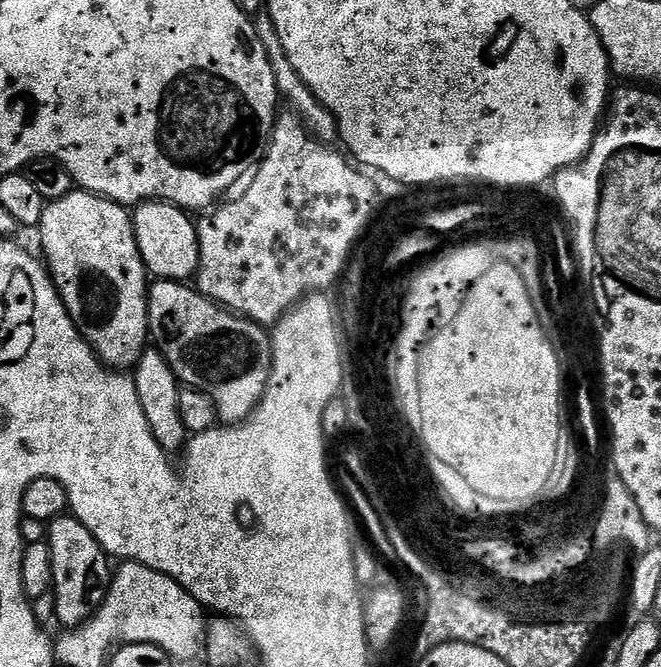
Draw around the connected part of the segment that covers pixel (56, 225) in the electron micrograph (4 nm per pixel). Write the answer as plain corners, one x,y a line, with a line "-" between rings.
73,190
65,197
45,203
44,213
38,225
39,232
48,274
84,341
96,351
96,355
109,369
135,369
144,349
150,344
148,331
150,273
145,268
142,254
138,250
129,209
123,204
115,204
105,196

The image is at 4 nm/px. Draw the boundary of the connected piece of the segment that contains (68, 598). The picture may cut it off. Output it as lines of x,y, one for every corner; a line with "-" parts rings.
65,514
51,521
46,528
46,543
52,555
51,595
56,598
56,624
62,626
61,629
64,630
85,624
99,610
112,584
114,568
113,565
108,565
110,557
104,551
104,547
97,542
95,531
85,521
84,524
80,520
75,520
72,514

